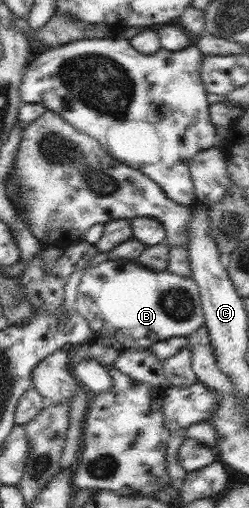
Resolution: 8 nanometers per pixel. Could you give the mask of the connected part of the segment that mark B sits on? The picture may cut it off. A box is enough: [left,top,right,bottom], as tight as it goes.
[76,259,205,351]

